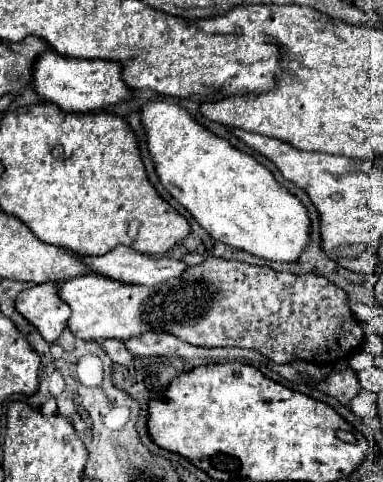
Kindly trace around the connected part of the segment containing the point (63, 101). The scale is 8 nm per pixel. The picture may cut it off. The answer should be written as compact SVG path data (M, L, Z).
M48 51L46 55L42 55L42 59L38 59L38 67L34 67L32 85L40 97L46 97L60 109L74 113L104 111L112 105L132 101L132 91L122 79L122 63L118 61L84 61Z

